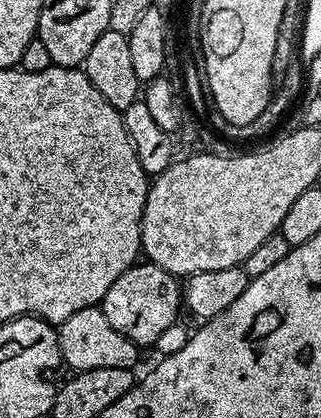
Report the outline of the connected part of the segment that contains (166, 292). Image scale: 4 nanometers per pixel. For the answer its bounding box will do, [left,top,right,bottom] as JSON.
[102,261,181,349]

